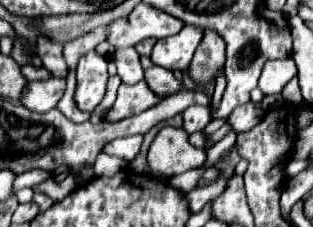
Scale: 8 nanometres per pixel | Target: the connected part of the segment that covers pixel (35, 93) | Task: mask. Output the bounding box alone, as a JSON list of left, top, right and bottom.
[20,78,66,112]

